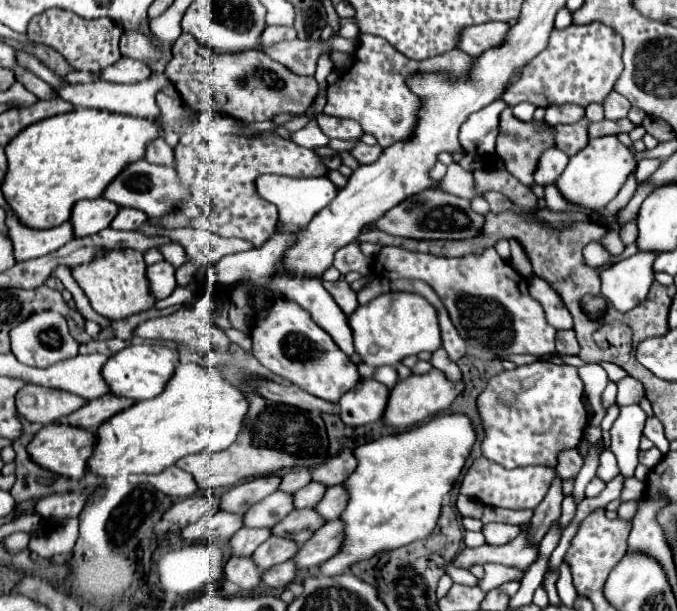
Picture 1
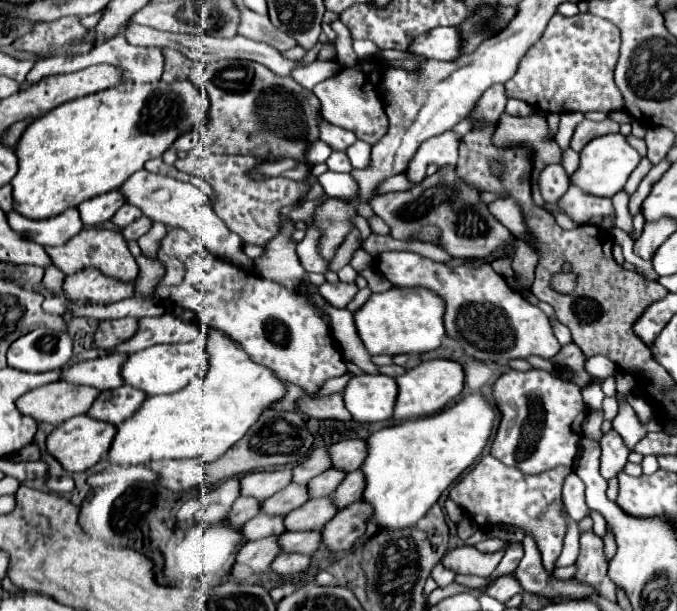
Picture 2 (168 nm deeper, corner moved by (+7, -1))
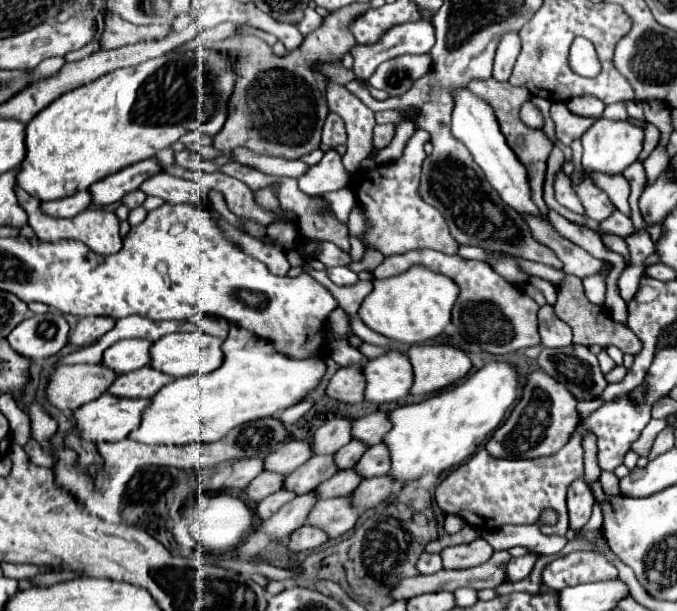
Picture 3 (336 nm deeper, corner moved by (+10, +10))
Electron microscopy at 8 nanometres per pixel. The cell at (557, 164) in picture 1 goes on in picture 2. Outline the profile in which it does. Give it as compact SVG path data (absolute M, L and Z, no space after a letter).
M549 164L543 168L539 176L539 188L541 188L543 200L551 204L555 204L557 198L565 194L565 190L569 188L569 176L561 168L561 164Z

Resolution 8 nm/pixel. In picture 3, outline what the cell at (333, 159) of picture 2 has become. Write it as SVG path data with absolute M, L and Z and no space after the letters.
M330 149L324 153L322 161L312 165L304 175L300 175L298 187L310 195L320 195L322 191L332 192L348 185L348 171L342 165L342 157Z

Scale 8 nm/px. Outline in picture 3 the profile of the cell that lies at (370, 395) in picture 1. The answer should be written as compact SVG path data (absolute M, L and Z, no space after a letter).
M390 351L364 365L366 401L390 403L408 395L412 385L410 361L400 351Z

